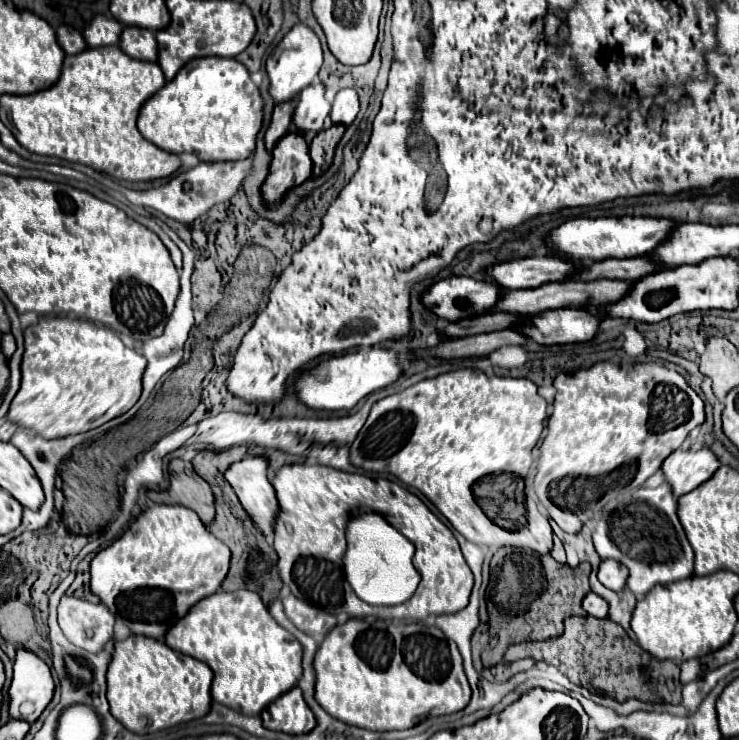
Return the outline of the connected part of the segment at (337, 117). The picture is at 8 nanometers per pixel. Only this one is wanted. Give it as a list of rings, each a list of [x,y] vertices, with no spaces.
[[[352,88],[340,90],[332,102],[332,112],[330,112],[332,124],[334,126],[338,126],[338,124],[350,126],[358,114],[358,108],[360,108],[360,102],[358,102],[356,90],[352,90]]]

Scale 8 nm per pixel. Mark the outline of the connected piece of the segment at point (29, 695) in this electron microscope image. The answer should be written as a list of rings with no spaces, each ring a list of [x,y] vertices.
[[[18,650],[14,660],[14,676],[8,690],[10,718],[34,722],[48,706],[54,694],[50,668],[30,650]]]

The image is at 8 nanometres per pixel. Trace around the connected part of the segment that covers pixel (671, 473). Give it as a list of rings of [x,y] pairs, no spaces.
[[[708,448],[676,450],[662,464],[664,478],[670,484],[672,494],[676,498],[706,482],[718,468],[720,462]]]

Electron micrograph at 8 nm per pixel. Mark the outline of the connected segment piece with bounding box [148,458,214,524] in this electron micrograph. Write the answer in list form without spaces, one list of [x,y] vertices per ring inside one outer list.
[[[172,458],[168,472],[170,488],[150,492],[148,496],[158,504],[182,504],[194,510],[204,524],[210,524],[214,520],[214,496],[210,486],[194,472],[192,464],[182,458]]]

